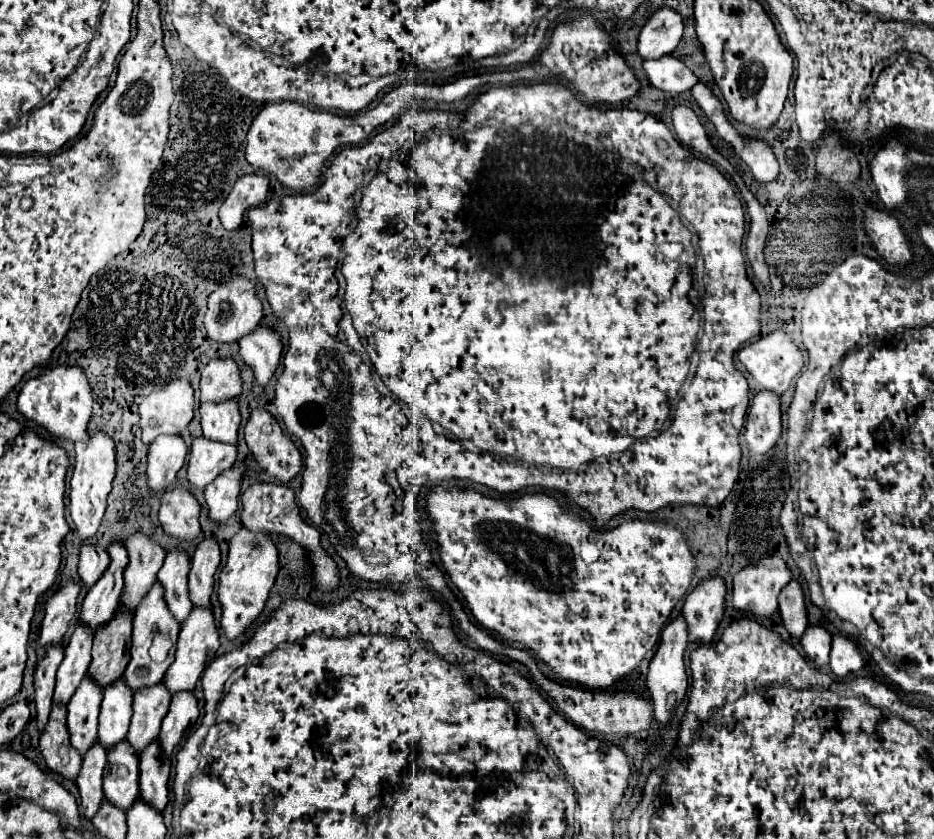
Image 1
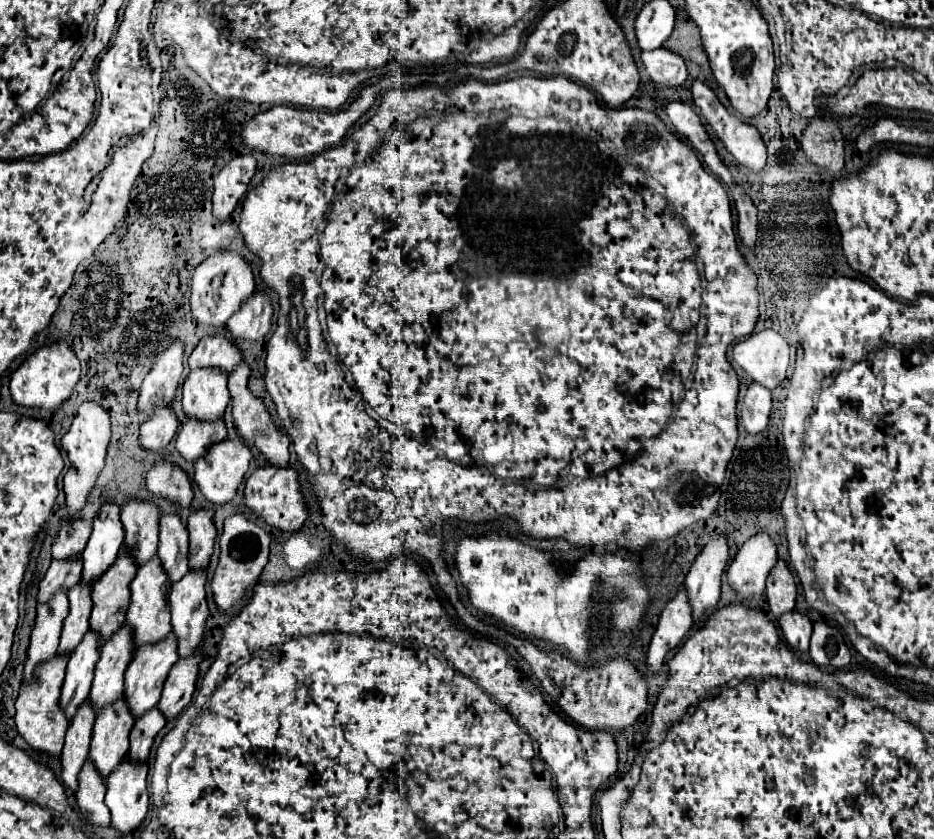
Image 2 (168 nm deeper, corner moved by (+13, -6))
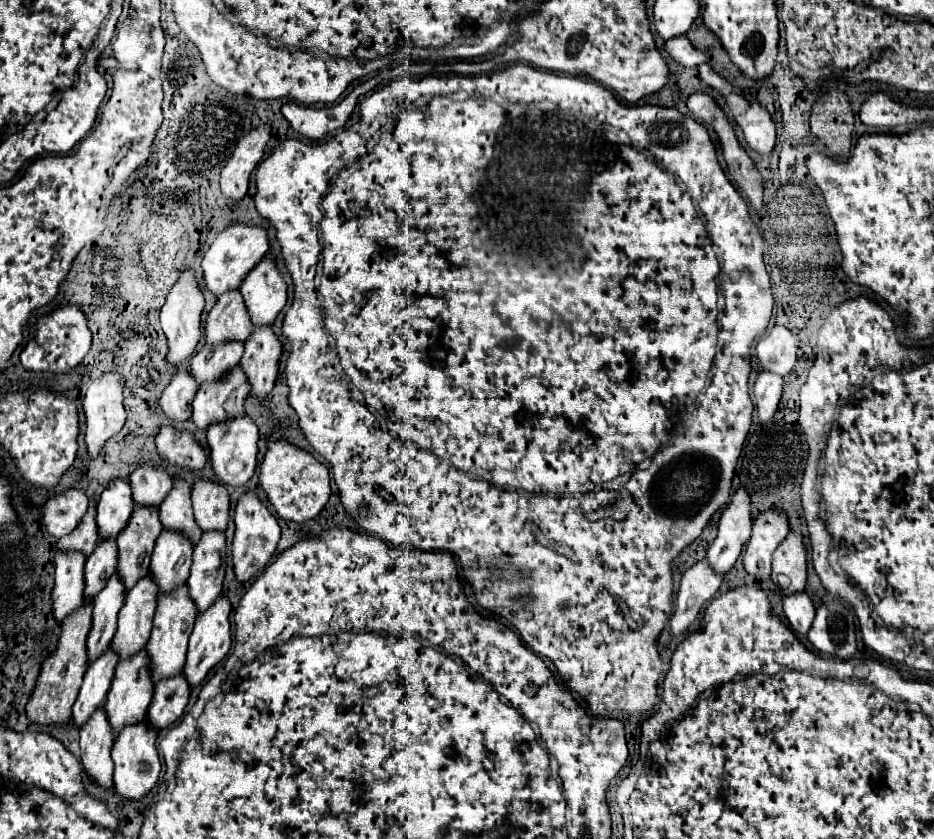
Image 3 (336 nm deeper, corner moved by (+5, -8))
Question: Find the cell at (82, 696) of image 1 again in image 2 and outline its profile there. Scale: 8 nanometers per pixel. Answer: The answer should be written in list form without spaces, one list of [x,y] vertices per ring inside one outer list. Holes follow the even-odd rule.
[[[88,629],[82,641],[78,643],[78,649],[74,649],[74,655],[70,655],[70,661],[66,667],[60,705],[68,719],[74,717],[78,705],[86,699],[86,693],[90,693],[98,657],[100,657],[100,637],[98,633]]]

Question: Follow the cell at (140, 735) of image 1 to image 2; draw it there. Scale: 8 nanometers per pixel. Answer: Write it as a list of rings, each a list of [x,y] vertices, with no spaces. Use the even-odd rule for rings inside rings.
[[[168,633],[168,637],[164,637],[162,641],[156,641],[156,645],[140,645],[138,647],[138,651],[136,651],[134,659],[130,661],[126,675],[124,675],[124,697],[126,697],[126,703],[136,719],[142,717],[154,705],[158,705],[162,685],[168,677],[168,671],[172,669],[172,665],[176,661],[178,661],[178,647],[174,641],[174,633]]]

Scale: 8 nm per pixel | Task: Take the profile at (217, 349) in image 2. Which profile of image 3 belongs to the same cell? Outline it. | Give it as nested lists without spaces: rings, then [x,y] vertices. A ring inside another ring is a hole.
[[[230,291],[216,299],[216,305],[206,319],[206,341],[208,345],[220,345],[228,341],[246,343],[252,335],[250,319],[240,291]]]

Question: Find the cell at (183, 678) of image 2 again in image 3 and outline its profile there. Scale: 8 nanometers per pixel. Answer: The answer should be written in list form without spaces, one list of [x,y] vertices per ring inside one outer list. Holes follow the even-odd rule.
[[[220,595],[218,603],[214,603],[214,607],[210,607],[210,611],[204,611],[202,615],[196,617],[196,625],[194,625],[194,631],[190,635],[190,645],[188,645],[188,659],[186,659],[186,665],[182,671],[182,675],[186,677],[186,681],[192,689],[198,687],[200,683],[204,683],[208,671],[212,667],[216,667],[230,651],[230,645],[232,645],[230,621],[228,621],[230,609],[232,609],[230,601],[224,595]]]

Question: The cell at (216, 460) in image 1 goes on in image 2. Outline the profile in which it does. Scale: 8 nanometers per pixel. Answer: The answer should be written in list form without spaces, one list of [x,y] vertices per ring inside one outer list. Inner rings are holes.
[[[190,421],[182,423],[182,429],[176,439],[176,449],[186,461],[196,461],[206,453],[212,443],[218,443],[226,437],[226,423],[222,421]]]

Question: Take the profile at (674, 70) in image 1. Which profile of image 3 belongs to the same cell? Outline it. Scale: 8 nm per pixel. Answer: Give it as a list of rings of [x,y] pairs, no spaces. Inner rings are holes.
[[[680,35],[678,39],[670,39],[666,41],[664,51],[682,67],[698,67],[700,63],[706,61],[706,55],[702,51],[698,51],[684,35]]]

